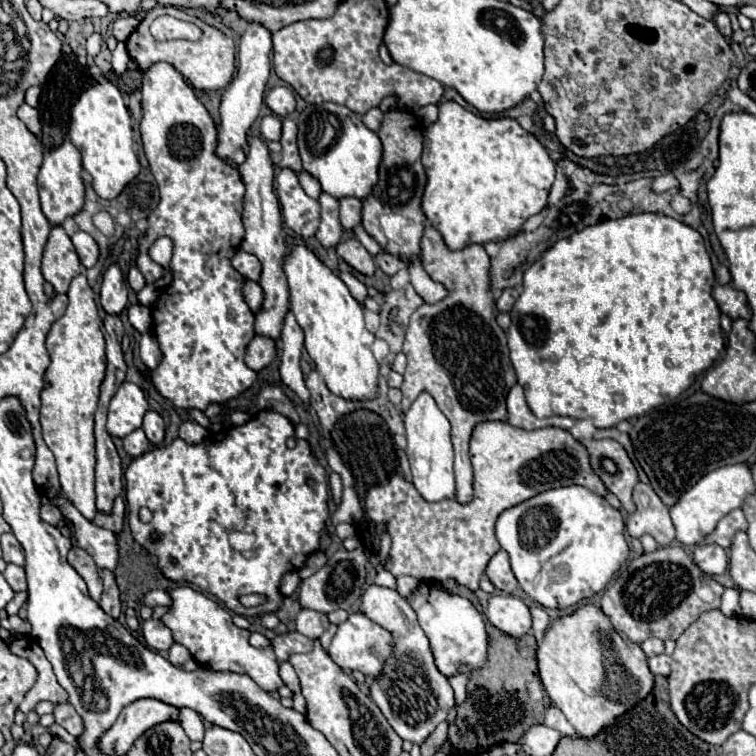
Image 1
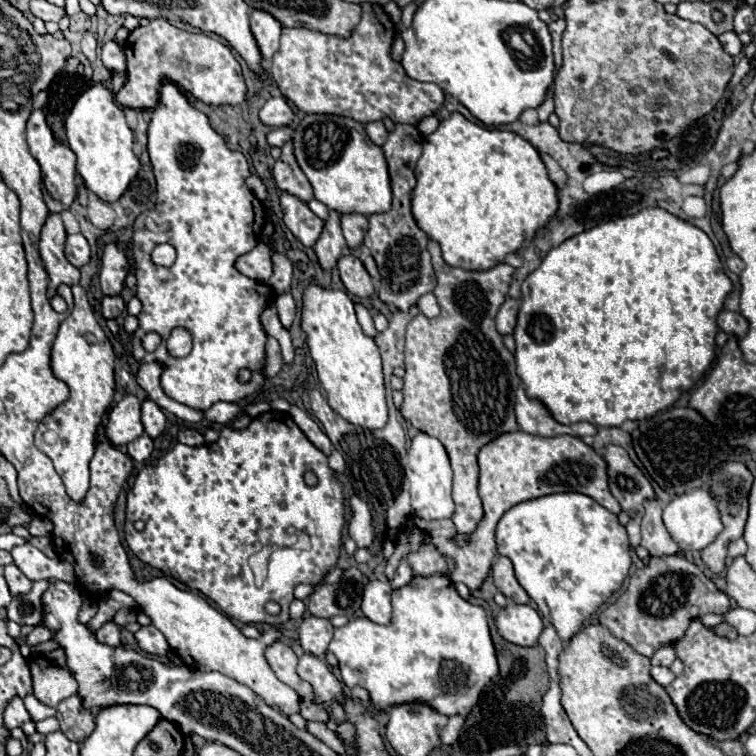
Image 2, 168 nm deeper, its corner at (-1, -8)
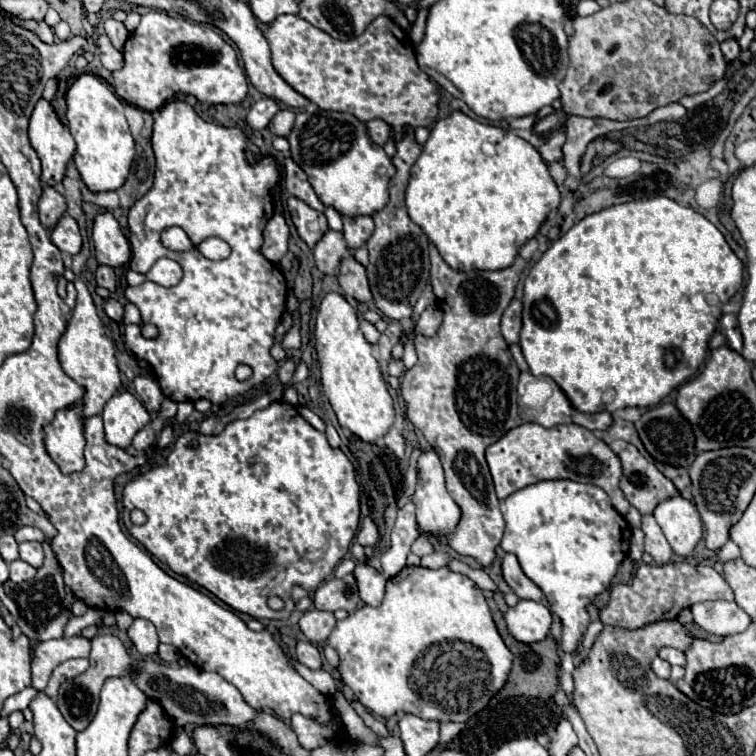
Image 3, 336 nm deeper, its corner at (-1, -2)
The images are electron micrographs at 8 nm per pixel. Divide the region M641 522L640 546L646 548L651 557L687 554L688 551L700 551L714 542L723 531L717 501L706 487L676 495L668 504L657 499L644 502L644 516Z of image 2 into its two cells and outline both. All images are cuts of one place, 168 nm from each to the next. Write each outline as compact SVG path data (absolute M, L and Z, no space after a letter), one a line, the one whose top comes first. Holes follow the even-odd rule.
M706 487L692 490L683 495L676 495L671 502L663 504L663 525L667 528L671 539L679 547L679 554L688 551L700 551L714 542L716 536L723 531L717 501L713 499Z
M651 499L644 502L644 516L641 522L640 546L646 548L651 557L679 553L679 547L671 539L662 520L662 502Z

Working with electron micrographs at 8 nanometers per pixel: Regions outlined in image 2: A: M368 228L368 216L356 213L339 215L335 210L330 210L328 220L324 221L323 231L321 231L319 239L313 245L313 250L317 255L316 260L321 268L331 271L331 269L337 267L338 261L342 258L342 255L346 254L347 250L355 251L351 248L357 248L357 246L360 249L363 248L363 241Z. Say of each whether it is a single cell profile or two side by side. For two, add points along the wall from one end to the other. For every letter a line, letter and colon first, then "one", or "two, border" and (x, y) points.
A: two, border (340, 215), (339, 225), (347, 249)

